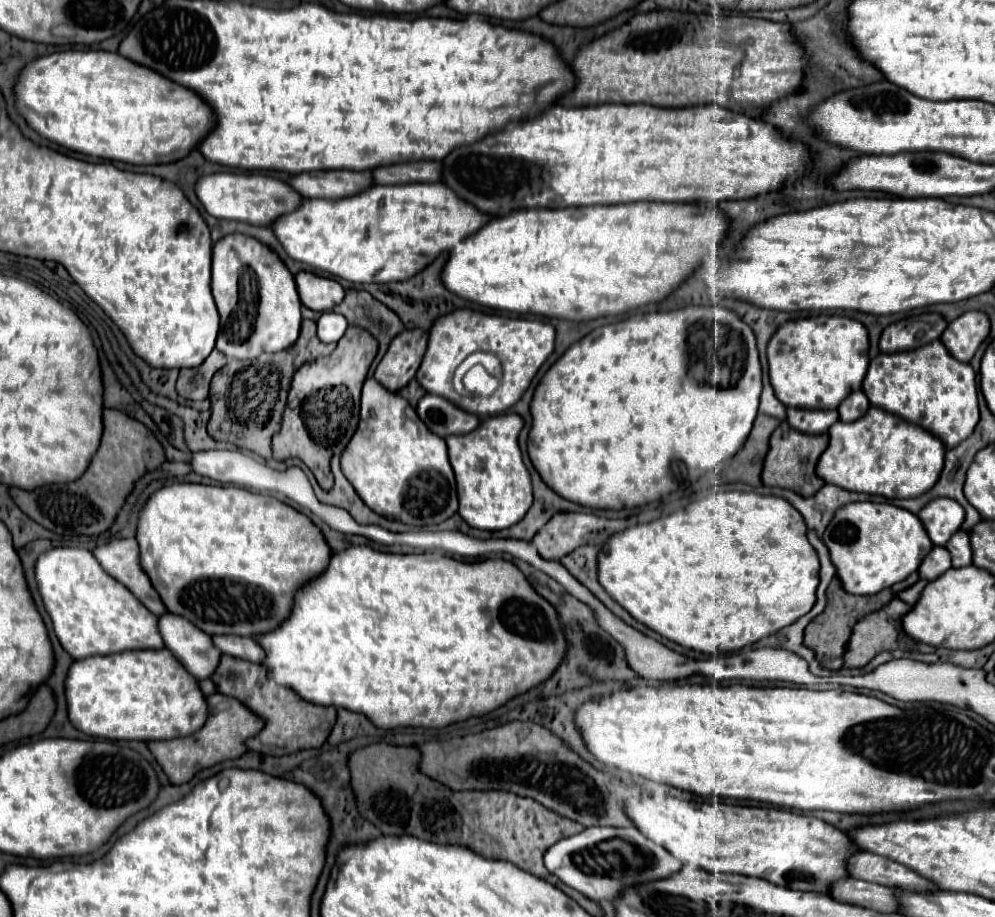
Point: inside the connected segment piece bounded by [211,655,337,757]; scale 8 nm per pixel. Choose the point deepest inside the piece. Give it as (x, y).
(292, 724)

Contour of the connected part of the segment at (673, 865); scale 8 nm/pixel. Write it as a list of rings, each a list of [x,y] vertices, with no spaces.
[[[589,827],[583,833],[577,833],[573,837],[563,839],[563,841],[555,843],[553,847],[549,847],[545,853],[545,867],[553,875],[557,875],[565,885],[577,889],[585,897],[589,897],[593,901],[611,901],[611,897],[615,897],[615,893],[619,893],[619,889],[623,889],[623,885],[641,885],[643,881],[657,881],[661,877],[671,877],[673,873],[681,871],[683,865],[667,849],[663,849],[663,847],[651,843],[647,837],[643,837],[643,833],[639,833],[635,827],[627,827],[627,829]]]

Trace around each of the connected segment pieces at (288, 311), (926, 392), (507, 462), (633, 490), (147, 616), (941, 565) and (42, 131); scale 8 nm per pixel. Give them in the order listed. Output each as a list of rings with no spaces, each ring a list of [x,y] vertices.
[[[231,233],[219,239],[213,245],[211,291],[213,289],[213,299],[221,315],[217,349],[227,357],[251,359],[259,353],[277,353],[297,341],[301,327],[301,299],[297,295],[295,279],[279,255],[261,241],[243,233]]]
[[[941,341],[907,353],[879,353],[869,363],[863,391],[871,397],[869,401],[873,407],[881,407],[935,433],[947,449],[953,449],[959,441],[967,439],[979,421],[975,371],[969,363],[955,361]]]
[[[503,413],[499,417],[487,417],[479,423],[475,433],[463,437],[447,437],[449,461],[457,477],[459,515],[477,529],[499,531],[507,529],[523,519],[533,503],[531,479],[523,465],[519,451],[519,431],[523,419],[517,413]]]
[[[703,305],[703,307],[683,307],[667,313],[633,315],[619,323],[603,325],[591,331],[589,335],[573,343],[543,375],[531,399],[533,425],[527,439],[529,459],[537,469],[537,473],[541,475],[541,479],[545,481],[545,485],[571,503],[591,507],[591,509],[641,507],[677,489],[677,481],[671,471],[675,463],[683,463],[689,469],[709,471],[721,461],[727,461],[731,455],[735,455],[743,447],[753,427],[753,421],[757,417],[757,407],[759,407],[759,395],[761,395],[761,363],[759,363],[759,353],[755,345],[755,335],[751,327],[739,319],[737,313],[723,307]]]
[[[55,547],[43,553],[35,565],[39,591],[43,595],[43,603],[53,619],[55,635],[59,643],[69,651],[73,659],[89,657],[89,655],[111,655],[127,649],[163,649],[163,639],[159,637],[159,617],[151,615],[151,611],[119,581],[113,581],[109,573],[103,573],[95,555],[87,549],[79,547]]]
[[[933,547],[931,553],[923,559],[923,563],[919,567],[919,575],[921,575],[921,579],[933,581],[941,573],[945,573],[949,567],[951,567],[951,555],[947,553],[947,549],[945,547]]]
[[[61,51],[41,57],[21,71],[15,93],[19,113],[45,139],[131,165],[185,159],[217,121],[215,111],[195,91],[109,51]]]

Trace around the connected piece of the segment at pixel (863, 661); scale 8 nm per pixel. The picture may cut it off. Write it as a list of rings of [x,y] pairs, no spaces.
[[[893,599],[889,605],[885,605],[883,609],[869,613],[865,619],[861,619],[855,627],[853,627],[853,635],[847,643],[847,651],[845,651],[845,667],[865,667],[877,653],[881,651],[893,651],[899,647],[899,629],[901,629],[901,649],[913,649],[917,645],[917,641],[913,641],[901,627],[901,617],[905,613],[909,613],[911,607],[907,603],[903,603],[901,599]]]

